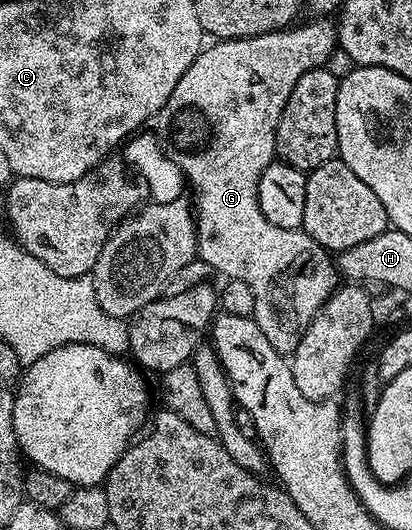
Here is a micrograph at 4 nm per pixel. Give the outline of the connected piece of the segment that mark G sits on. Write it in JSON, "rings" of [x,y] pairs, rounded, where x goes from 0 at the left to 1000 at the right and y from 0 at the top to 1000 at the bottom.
{"rings":[[[767,32],[755,40],[760,43],[731,42],[726,47],[711,47],[684,58],[648,58],[643,66],[609,66],[602,74],[549,74],[517,79],[512,83],[517,89],[498,87],[488,94],[485,106],[461,123],[461,130],[451,130],[451,138],[442,138],[442,153],[432,153],[432,160],[422,160],[422,175],[413,175],[413,191],[403,191],[403,198],[393,198],[393,206],[379,215],[374,226],[374,238],[379,238],[374,247],[400,291],[430,308],[461,360],[476,366],[471,404],[476,408],[478,483],[490,492],[500,492],[500,500],[510,500],[517,513],[534,517],[536,511],[553,526],[597,530],[597,538],[607,538],[607,547],[617,553],[612,600],[621,604],[626,621],[636,621],[636,628],[646,628],[646,643],[655,643],[655,651],[665,651],[672,666],[692,674],[706,672],[709,664],[723,658],[723,643],[733,643],[733,628],[743,628],[752,606],[762,606],[762,598],[777,587],[777,577],[806,558],[820,540],[820,506],[799,474],[782,462],[772,462],[772,455],[762,455],[733,432],[706,436],[704,432],[675,432],[675,425],[655,425],[655,417],[646,417],[646,409],[636,409],[636,394],[626,387],[626,342],[636,334],[646,311],[655,311],[672,298],[670,238],[684,221],[684,206],[694,206],[694,198],[704,191],[704,175],[714,175],[714,160],[723,160],[723,145],[733,145],[733,138],[743,138],[752,130],[789,125],[808,96],[820,89],[816,43],[803,34]]]}

